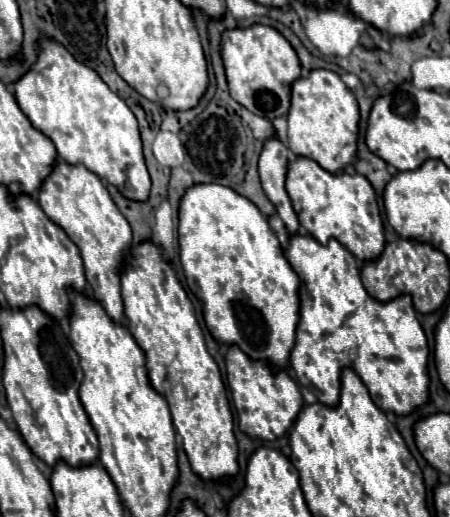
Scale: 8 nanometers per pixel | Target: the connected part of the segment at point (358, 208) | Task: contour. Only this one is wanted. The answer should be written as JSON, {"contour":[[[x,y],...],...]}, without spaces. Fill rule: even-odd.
{"contour":[[[298,157],[288,165],[286,191],[292,199],[300,225],[322,245],[326,245],[328,239],[336,239],[360,261],[372,261],[372,257],[382,253],[386,245],[382,217],[376,203],[376,193],[364,175],[348,171],[330,173],[316,161]]]}

